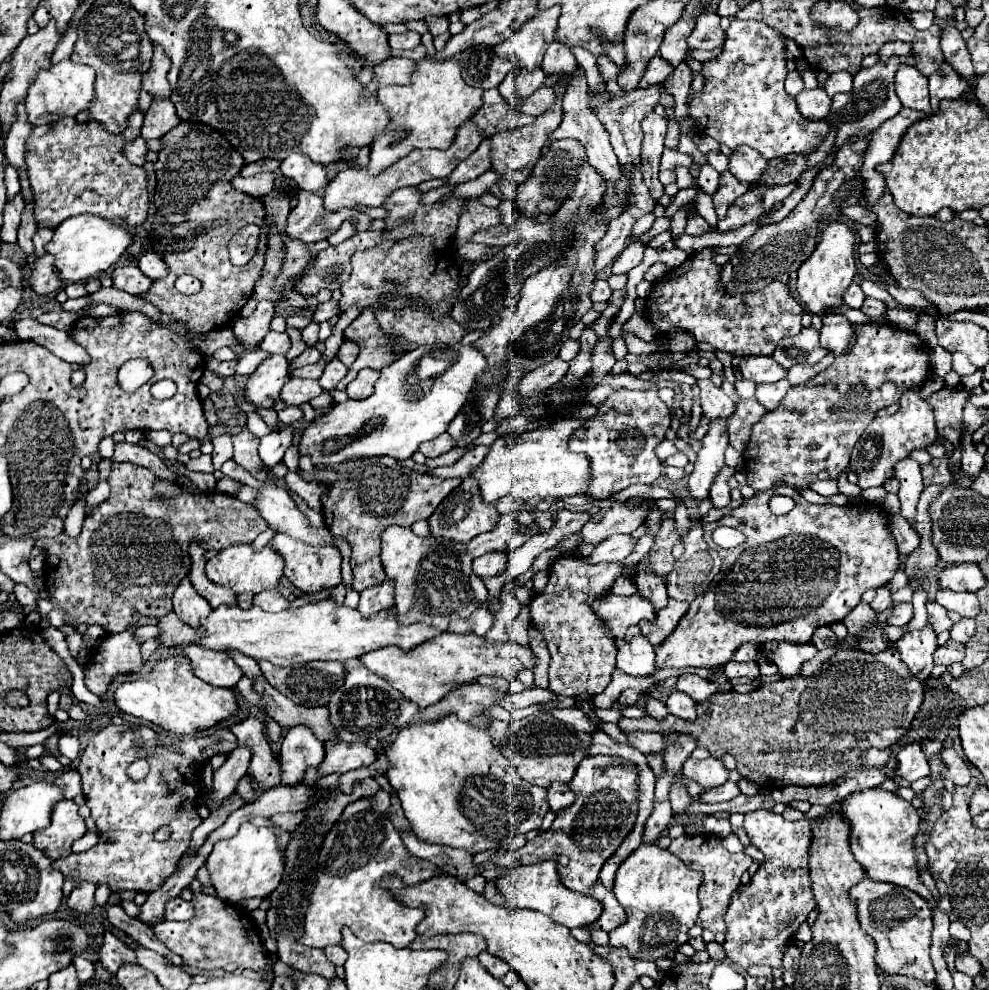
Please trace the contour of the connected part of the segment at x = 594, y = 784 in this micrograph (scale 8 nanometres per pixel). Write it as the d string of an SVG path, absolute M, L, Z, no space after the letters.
M586 756L580 762L580 766L576 768L574 780L568 786L576 794L576 800L568 808L556 812L556 820L552 822L548 832L542 832L534 840L528 840L522 848L514 850L514 852L496 850L490 856L490 860L496 866L504 866L510 870L518 868L518 866L544 862L544 860L554 860L560 882L568 890L574 890L578 894L588 894L590 888L598 882L598 872L600 872L602 864L618 850L618 846L624 842L624 838L634 828L636 814L638 814L638 766L628 760L622 760L618 756Z

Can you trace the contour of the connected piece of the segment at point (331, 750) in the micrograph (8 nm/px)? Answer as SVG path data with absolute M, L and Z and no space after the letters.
M326 742L324 750L326 750L326 756L324 756L322 764L318 766L320 776L344 774L348 770L356 770L360 766L370 766L372 762L376 762L374 748L360 744L360 742L356 742L356 744Z

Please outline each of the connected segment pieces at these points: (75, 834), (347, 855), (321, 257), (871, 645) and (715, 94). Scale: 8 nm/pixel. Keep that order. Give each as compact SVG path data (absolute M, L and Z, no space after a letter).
M60 800L52 808L52 822L48 828L34 834L34 848L44 852L50 860L68 856L72 842L86 834L84 818L78 814L74 800Z
M384 790L372 798L360 798L344 808L338 822L326 834L320 848L316 886L308 896L304 936L300 938L300 944L310 948L340 944L340 930L344 926L364 942L388 942L394 948L410 946L416 938L416 926L424 918L424 908L402 906L388 890L376 888L376 882L388 874L396 874L406 884L416 884L436 876L438 868L426 860L410 858L400 832L388 818L388 808L390 794Z
M380 230L370 232L356 232L352 238L344 240L342 244L330 246L322 250L310 264L310 268L300 276L300 280L294 284L296 292L302 296L316 296L320 290L338 290L352 272L350 256L360 250L368 250L378 246L382 240Z
M860 602L844 620L842 624L848 628L848 634L856 640L856 648L870 652L870 654L880 654L890 648L892 640L884 632L886 624L878 622L878 612L872 610L870 604Z
M732 20L728 28L728 38L724 44L724 52L702 64L700 74L704 76L704 88L690 100L690 118L698 126L698 130L706 136L712 136L716 142L726 144L730 150L736 150L740 144L746 144L758 150L766 160L784 158L786 154L812 154L828 136L828 122L806 120L798 108L796 100L784 92L784 80L788 74L786 68L786 36L758 20Z

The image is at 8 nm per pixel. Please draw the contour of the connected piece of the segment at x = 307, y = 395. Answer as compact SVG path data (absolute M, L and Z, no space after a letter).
M290 378L282 392L280 392L280 400L286 404L286 406L298 406L298 404L304 404L304 402L310 402L312 398L320 396L322 388L316 380L302 380L302 378Z

